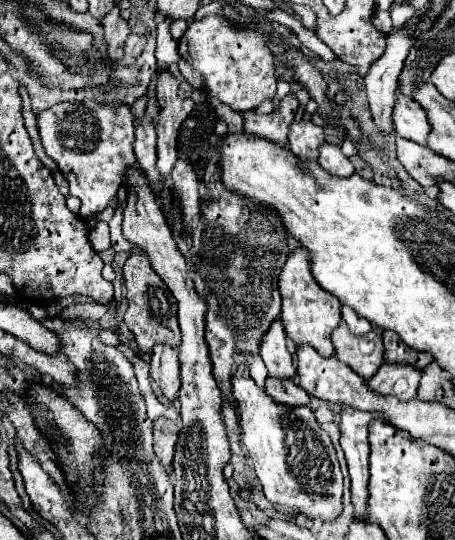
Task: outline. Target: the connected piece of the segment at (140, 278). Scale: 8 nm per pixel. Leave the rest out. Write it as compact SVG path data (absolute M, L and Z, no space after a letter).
M135 249L129 255L129 259L123 265L123 279L125 279L125 287L127 287L127 299L129 299L129 309L125 311L123 321L135 335L139 349L143 353L147 353L153 349L155 343L169 343L173 347L179 347L181 335L179 335L179 325L177 325L177 301L173 301L169 287L151 269L147 253Z

